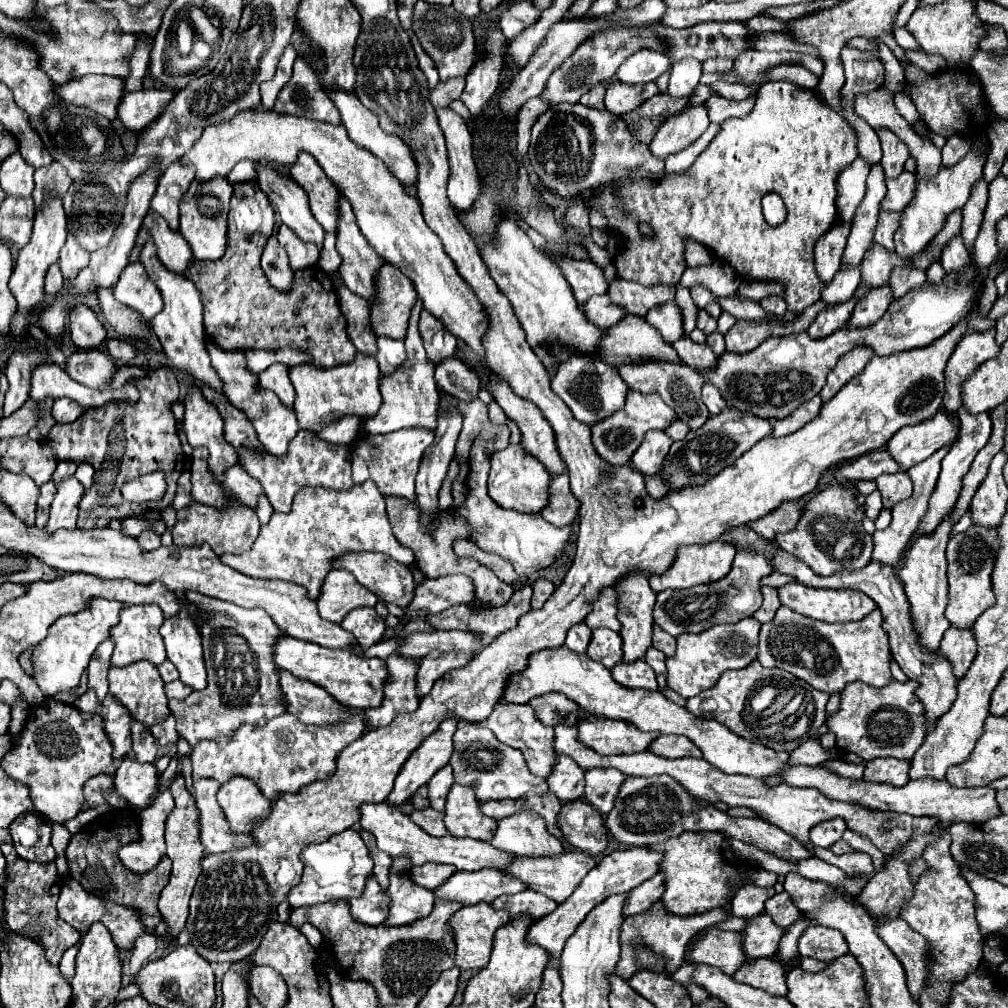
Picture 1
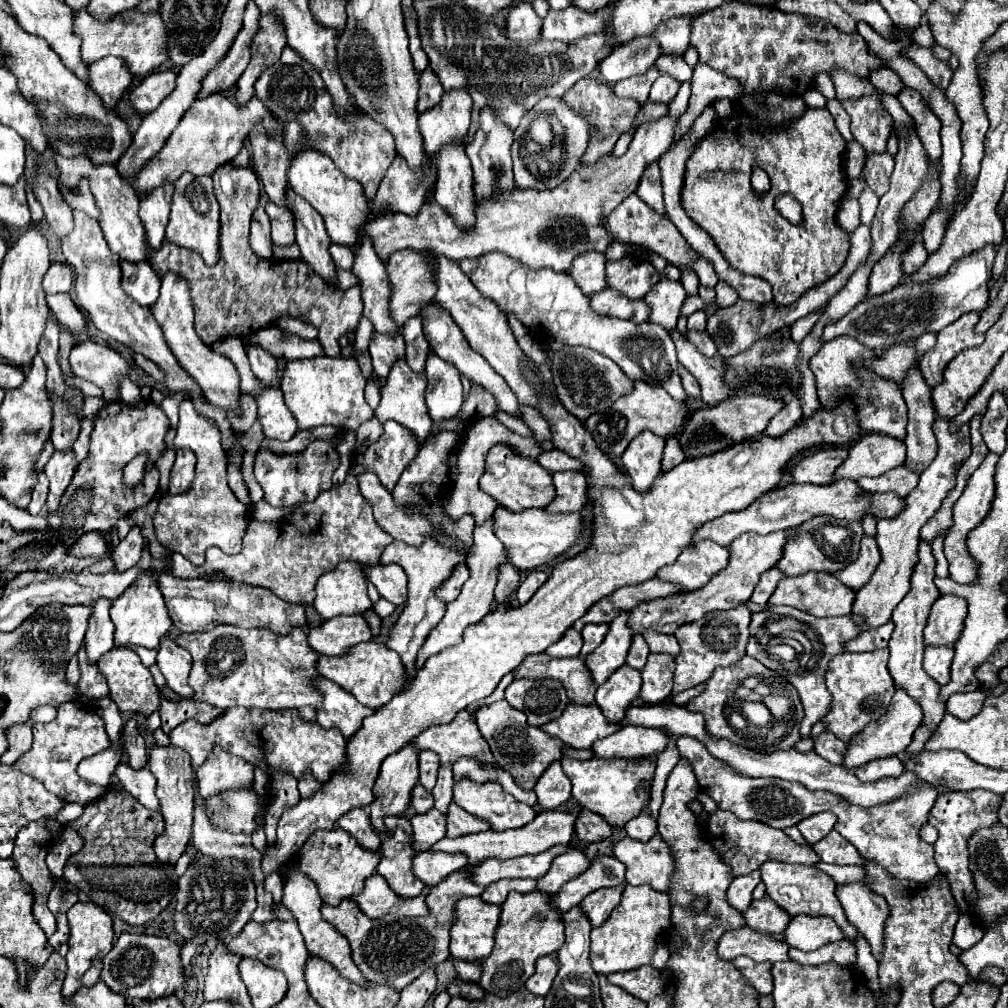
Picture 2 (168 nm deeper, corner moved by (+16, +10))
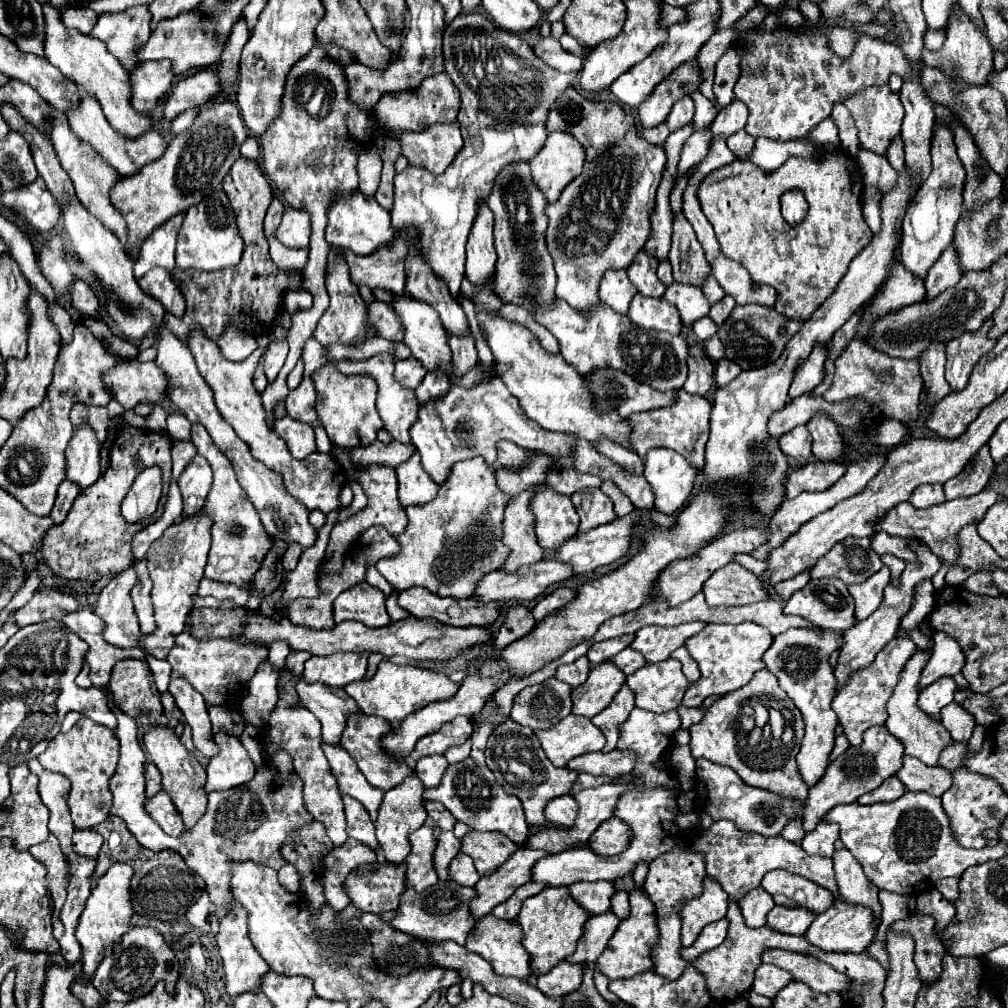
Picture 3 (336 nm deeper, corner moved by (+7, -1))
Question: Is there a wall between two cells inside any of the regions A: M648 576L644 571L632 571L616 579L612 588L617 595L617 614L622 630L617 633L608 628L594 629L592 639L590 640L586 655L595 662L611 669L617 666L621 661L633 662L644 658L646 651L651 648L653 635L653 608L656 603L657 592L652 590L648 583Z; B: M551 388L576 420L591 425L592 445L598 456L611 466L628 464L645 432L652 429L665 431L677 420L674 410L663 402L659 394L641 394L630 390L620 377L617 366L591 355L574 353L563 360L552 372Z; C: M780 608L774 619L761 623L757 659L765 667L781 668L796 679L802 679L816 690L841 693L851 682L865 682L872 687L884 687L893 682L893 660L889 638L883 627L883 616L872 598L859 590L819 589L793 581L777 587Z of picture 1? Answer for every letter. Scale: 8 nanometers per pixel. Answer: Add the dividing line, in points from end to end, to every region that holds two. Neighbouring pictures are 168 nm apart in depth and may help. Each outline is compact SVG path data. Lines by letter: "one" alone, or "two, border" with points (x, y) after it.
A: two, border (619, 632), (622, 641), (622, 660)
B: two, border (629, 389), (624, 394), (622, 406), (591, 425)
C: two, border (781, 605), (785, 605), (798, 613), (828, 622), (860, 619), (874, 608), (876, 609)

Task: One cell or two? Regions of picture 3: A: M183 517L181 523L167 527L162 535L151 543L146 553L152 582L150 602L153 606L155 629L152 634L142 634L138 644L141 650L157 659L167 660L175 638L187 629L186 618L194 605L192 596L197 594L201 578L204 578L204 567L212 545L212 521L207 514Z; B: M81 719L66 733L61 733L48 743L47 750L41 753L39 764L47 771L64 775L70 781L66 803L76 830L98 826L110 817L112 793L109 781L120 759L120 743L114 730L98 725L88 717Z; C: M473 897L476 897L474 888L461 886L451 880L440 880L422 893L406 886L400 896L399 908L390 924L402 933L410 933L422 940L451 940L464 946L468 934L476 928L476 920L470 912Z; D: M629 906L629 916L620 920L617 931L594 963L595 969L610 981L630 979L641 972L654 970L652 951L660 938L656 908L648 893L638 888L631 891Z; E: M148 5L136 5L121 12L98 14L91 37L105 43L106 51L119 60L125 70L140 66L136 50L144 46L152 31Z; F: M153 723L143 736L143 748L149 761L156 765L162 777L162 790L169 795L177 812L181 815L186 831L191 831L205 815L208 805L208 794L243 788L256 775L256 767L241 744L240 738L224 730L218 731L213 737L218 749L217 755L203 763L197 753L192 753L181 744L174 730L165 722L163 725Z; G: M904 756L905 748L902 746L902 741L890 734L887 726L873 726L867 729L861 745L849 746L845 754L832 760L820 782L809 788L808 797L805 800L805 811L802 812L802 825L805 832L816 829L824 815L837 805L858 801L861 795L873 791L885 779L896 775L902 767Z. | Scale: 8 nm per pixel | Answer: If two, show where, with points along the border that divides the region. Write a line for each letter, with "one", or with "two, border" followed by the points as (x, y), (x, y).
A: one
B: one
C: one
D: one
E: one
F: two, border (205, 763), (203, 790), (207, 794)
G: one

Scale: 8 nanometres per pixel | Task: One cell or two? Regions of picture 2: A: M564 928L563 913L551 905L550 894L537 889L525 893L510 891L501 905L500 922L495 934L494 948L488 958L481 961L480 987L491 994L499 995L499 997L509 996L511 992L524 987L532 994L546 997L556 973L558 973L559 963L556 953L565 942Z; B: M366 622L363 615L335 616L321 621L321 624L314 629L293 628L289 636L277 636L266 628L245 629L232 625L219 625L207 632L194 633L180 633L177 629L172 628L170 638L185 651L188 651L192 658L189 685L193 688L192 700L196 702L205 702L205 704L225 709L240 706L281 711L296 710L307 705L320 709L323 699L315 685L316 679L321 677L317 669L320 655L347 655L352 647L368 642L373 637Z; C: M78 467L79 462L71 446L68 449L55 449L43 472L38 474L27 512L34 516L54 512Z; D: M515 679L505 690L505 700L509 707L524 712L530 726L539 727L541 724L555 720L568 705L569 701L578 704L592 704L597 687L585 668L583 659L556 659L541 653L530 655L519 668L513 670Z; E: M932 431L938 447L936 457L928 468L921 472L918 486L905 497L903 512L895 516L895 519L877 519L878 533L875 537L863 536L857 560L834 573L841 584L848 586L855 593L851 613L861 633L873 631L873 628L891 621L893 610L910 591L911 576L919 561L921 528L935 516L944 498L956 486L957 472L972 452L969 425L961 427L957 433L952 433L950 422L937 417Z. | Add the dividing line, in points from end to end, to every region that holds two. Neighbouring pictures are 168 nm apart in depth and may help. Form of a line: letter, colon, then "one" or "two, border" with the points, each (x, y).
A: two, border (555, 953), (543, 955), (535, 962), (534, 970), (525, 981), (525, 986)
B: two, border (307, 630), (307, 644), (319, 655)
C: two, border (43, 470), (48, 480), (48, 492), (44, 504), (45, 511)
D: two, border (515, 679), (520, 677), (549, 677), (557, 679), (565, 689), (569, 700)
E: two, border (875, 537), (880, 561), (869, 580), (855, 593)

